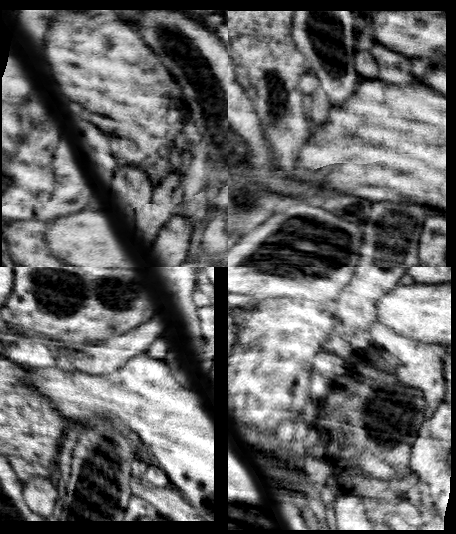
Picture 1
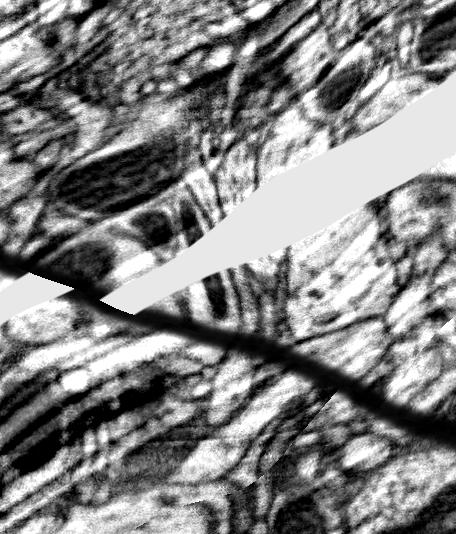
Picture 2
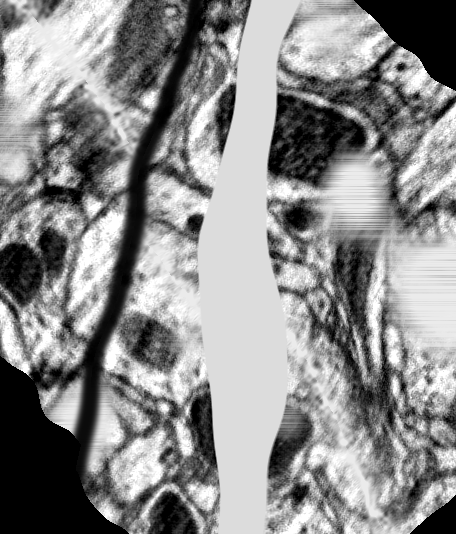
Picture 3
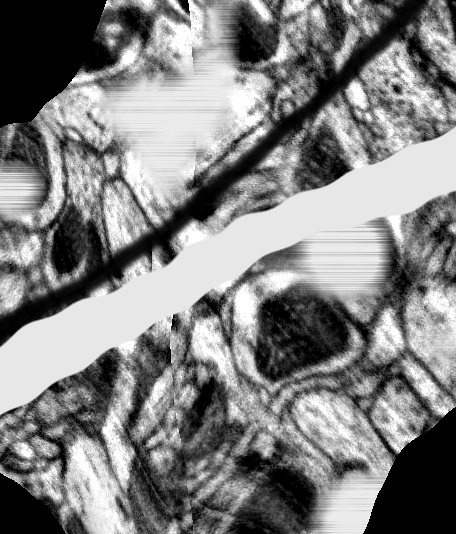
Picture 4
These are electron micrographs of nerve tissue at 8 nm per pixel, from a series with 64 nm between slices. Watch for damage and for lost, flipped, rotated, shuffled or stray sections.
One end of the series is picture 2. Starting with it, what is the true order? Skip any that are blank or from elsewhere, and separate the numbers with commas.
2, 4, 3, 1

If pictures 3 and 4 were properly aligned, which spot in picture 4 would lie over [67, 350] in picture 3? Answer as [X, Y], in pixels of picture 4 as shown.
[91, 165]

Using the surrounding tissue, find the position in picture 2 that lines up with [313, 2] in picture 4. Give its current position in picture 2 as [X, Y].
[321, 9]

